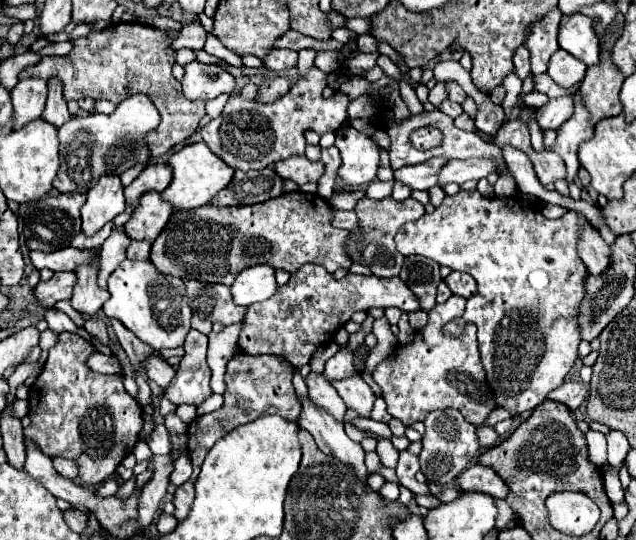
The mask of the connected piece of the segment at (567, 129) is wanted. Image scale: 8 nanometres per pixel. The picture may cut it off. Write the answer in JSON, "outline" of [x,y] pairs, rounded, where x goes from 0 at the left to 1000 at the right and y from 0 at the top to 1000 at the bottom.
{"outline":[[[906,169],[903,172],[903,209],[877,239],[874,276],[871,276],[887,294],[896,331],[903,331],[909,313],[912,313],[912,302],[909,302],[909,272],[912,272],[912,265],[931,257],[931,250],[934,250],[934,235],[931,235],[925,202],[918,198],[918,191],[912,183],[912,172]]]}

